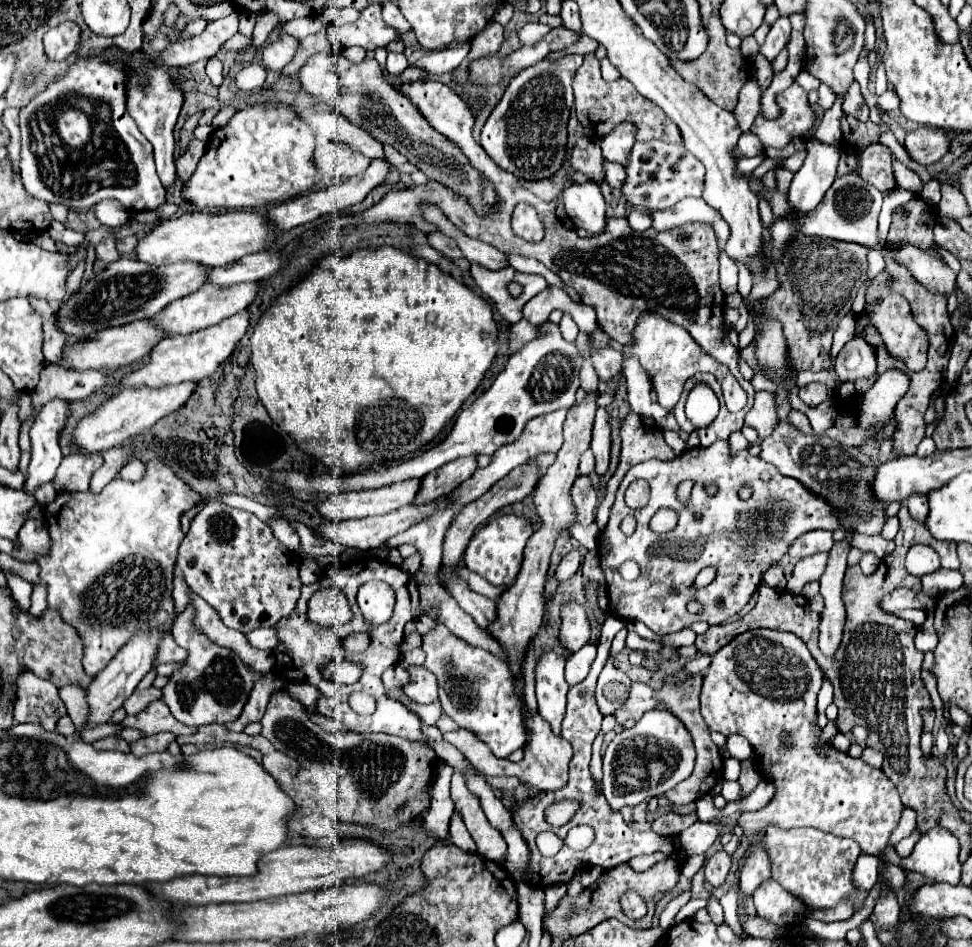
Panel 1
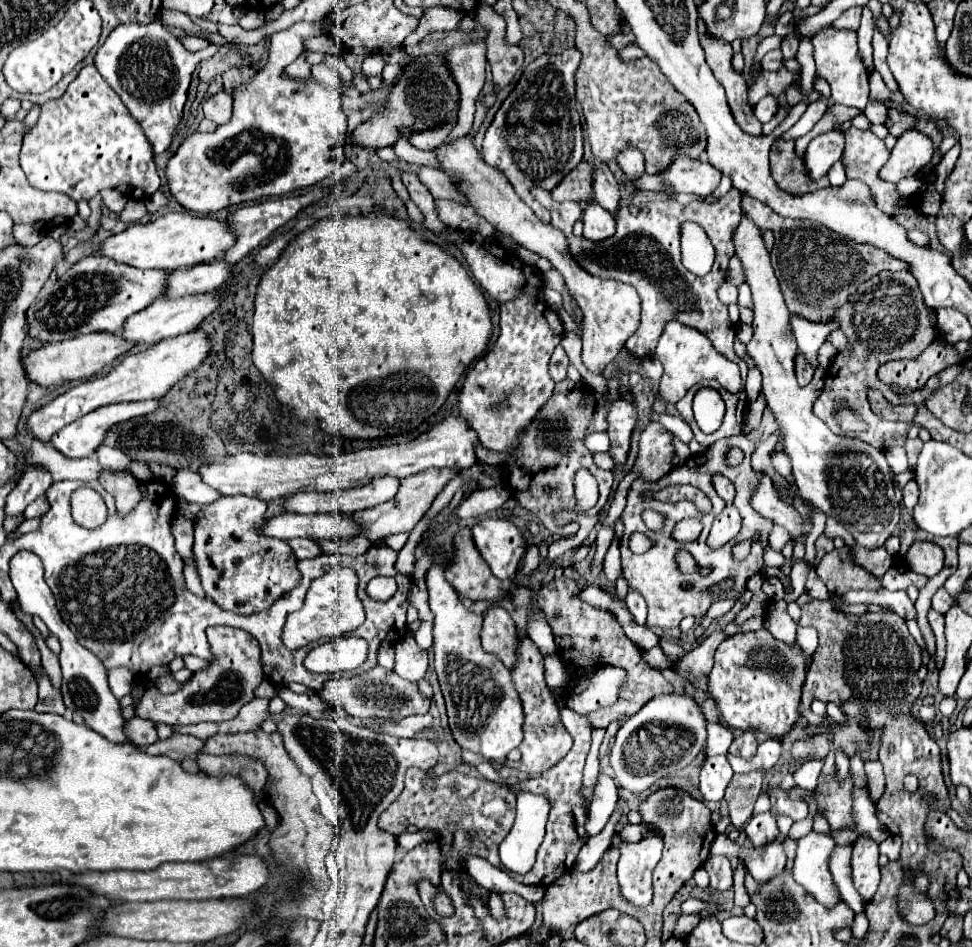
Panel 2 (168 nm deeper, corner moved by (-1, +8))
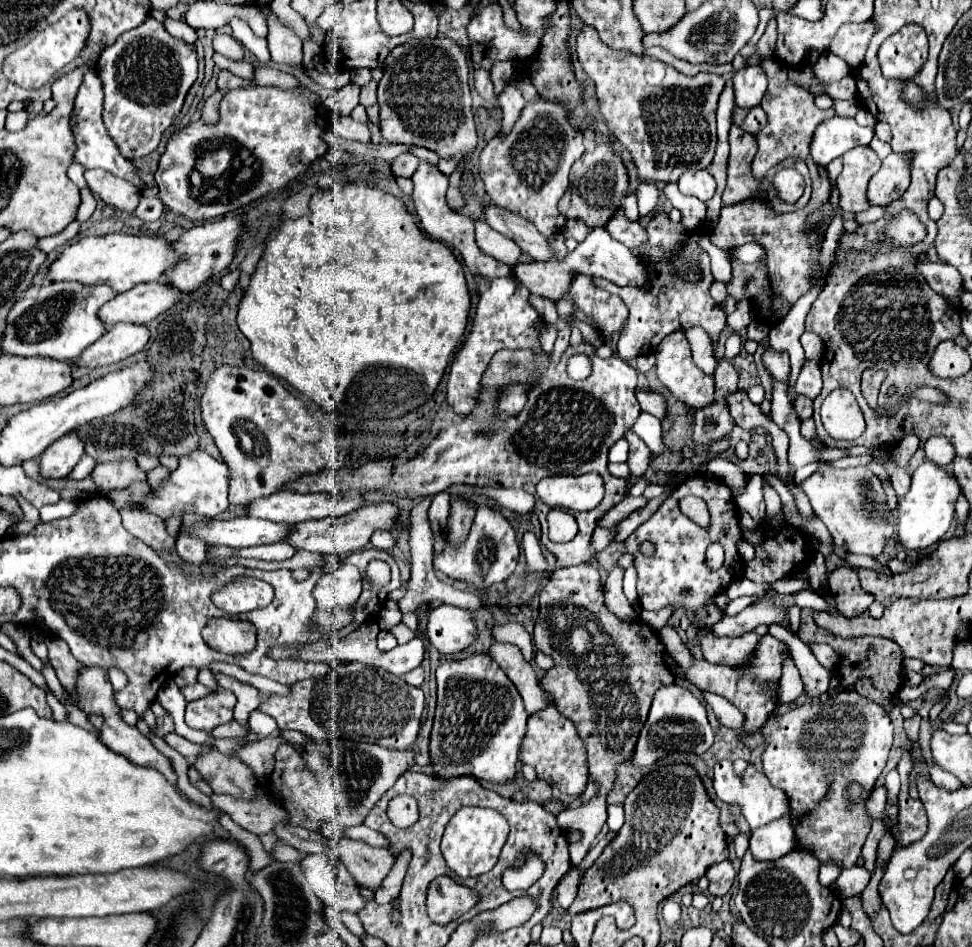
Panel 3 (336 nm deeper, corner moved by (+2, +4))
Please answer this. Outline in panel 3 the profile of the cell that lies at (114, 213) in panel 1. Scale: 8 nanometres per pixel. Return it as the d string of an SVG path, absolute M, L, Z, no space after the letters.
M86 170L84 178L94 196L122 212L132 212L140 200L140 190L106 170Z

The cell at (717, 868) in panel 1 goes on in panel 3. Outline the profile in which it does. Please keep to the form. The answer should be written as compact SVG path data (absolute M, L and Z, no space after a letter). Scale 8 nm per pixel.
M724 860L724 862L714 864L712 868L708 868L706 876L710 880L710 888L708 888L710 896L724 896L730 890L732 882L734 882L736 870L734 870L730 860Z

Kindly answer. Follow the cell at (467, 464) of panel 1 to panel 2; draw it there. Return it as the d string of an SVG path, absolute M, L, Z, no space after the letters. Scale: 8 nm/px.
M431 468L431 470L423 470L419 474L409 476L407 480L401 480L399 484L399 492L395 494L393 500L383 502L375 508L367 508L363 512L355 512L351 518L359 528L359 536L365 536L371 544L383 540L385 536L391 534L399 534L399 532L411 532L415 528L415 524L423 518L423 514L431 508L435 496L443 490L443 486L455 476L453 470L449 468Z

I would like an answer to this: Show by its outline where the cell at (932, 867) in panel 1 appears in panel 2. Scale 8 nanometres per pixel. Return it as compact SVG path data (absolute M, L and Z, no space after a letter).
M811 830L807 836L797 840L793 864L795 882L807 888L825 906L833 906L837 904L837 898L841 898L829 872L829 854L833 848L835 840L831 834Z

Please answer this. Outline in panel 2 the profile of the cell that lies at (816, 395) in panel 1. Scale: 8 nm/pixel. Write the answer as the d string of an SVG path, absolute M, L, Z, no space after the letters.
M801 352L795 354L795 376L797 376L799 386L807 386L813 378L813 366L805 360L805 356Z

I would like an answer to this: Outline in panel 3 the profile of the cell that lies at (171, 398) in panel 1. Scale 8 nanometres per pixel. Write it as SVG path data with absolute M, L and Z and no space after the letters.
M68 432L40 456L40 474L46 478L64 478L84 454L84 440L76 432Z

